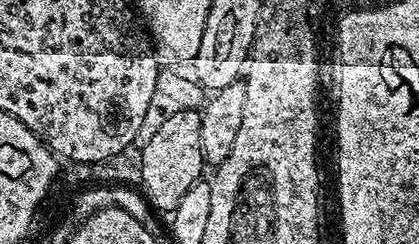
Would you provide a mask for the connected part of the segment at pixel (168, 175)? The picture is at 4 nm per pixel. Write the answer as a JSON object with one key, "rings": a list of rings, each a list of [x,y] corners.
{"rings":[[[188,111],[175,114],[167,122],[160,126],[159,132],[155,134],[153,140],[138,151],[140,157],[140,183],[144,196],[148,198],[149,203],[157,212],[171,213],[175,211],[176,206],[190,193],[190,189],[195,183],[201,182],[203,171],[206,171],[204,154],[202,153],[202,121],[200,120],[200,111]]]}

